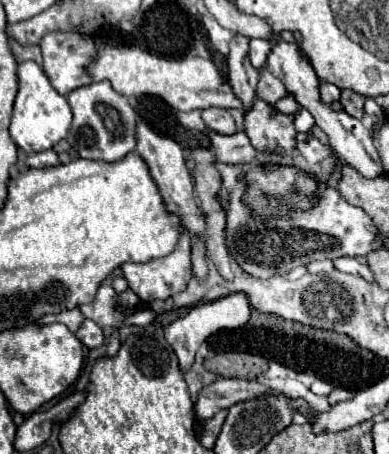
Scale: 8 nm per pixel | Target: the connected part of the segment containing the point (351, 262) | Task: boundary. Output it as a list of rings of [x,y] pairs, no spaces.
[[[339,257],[333,261],[333,265],[343,271],[343,273],[351,273],[351,275],[359,275],[367,281],[373,283],[373,273],[369,271],[369,267],[365,263],[359,263],[355,257]]]

